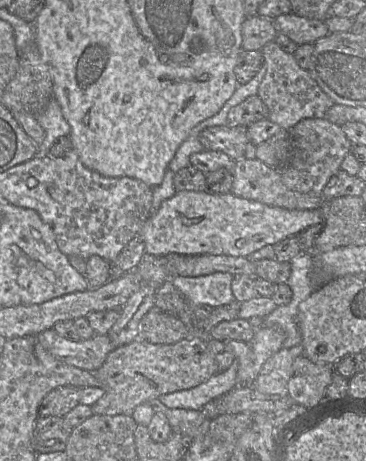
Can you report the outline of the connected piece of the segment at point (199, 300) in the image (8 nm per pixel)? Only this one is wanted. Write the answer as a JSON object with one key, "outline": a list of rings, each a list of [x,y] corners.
{"outline":[[[215,272],[198,277],[175,276],[169,281],[193,307],[209,305],[216,308],[236,300],[231,288],[233,277],[230,273]]]}

